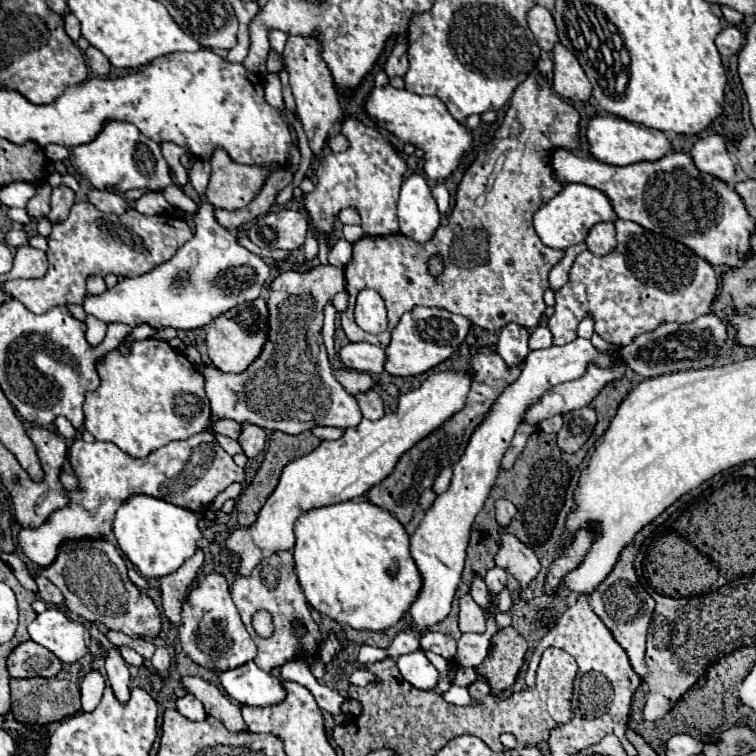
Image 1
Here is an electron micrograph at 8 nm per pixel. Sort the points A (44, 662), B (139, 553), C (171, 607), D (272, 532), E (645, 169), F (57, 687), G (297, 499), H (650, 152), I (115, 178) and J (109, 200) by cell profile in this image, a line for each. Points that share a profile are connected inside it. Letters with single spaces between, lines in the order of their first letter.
A
B
C
D G
E
F
H
I
J

